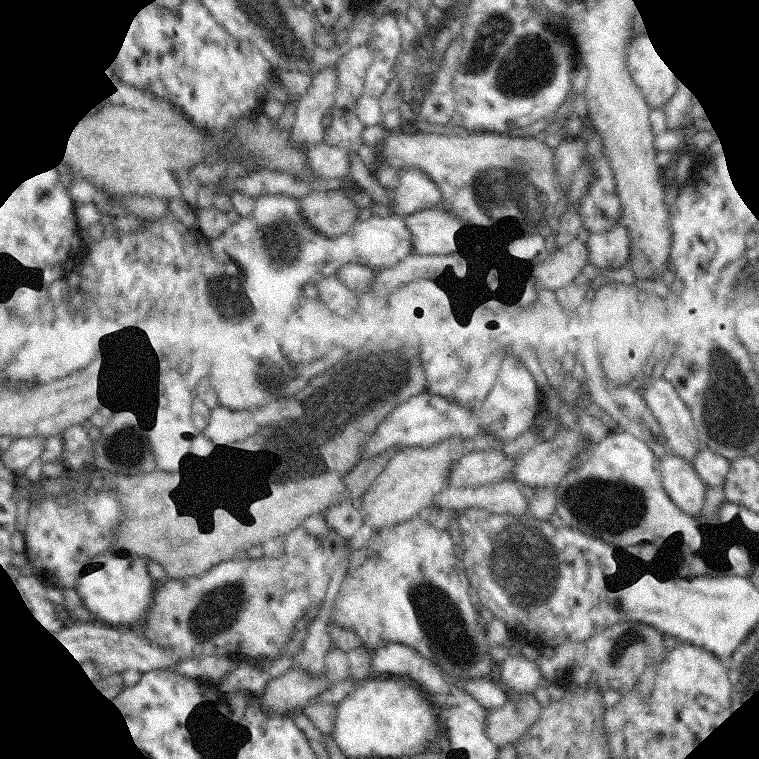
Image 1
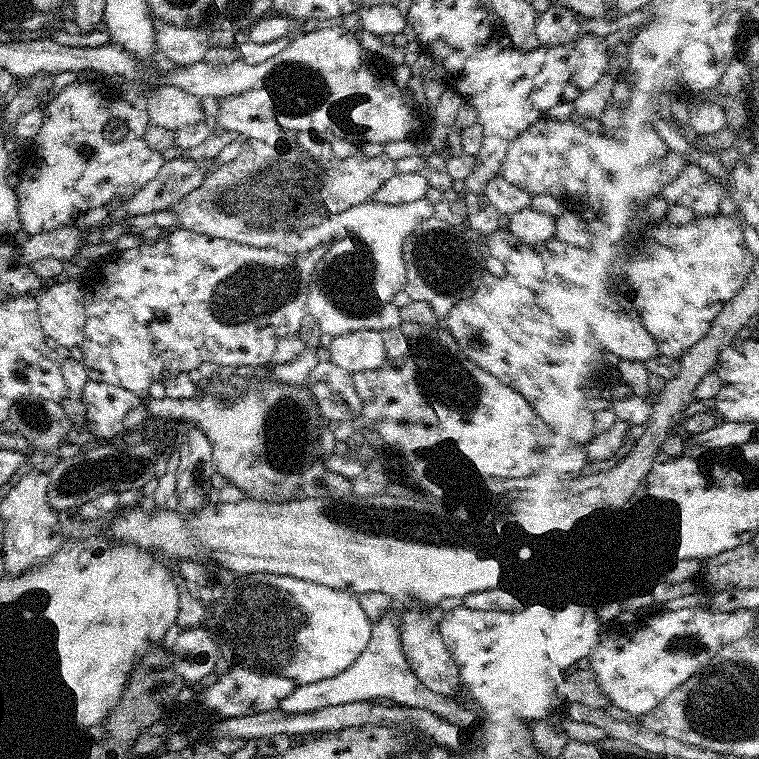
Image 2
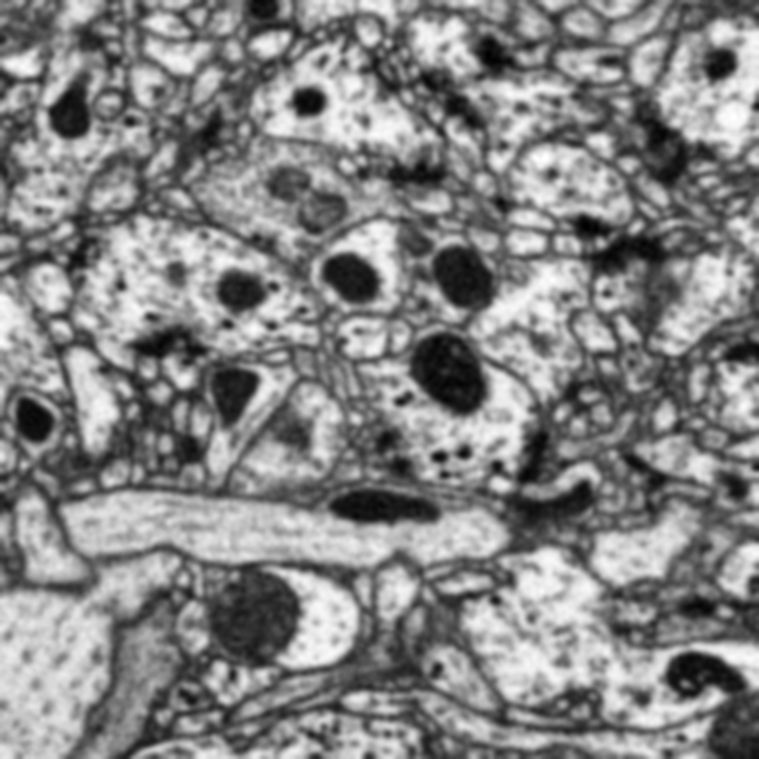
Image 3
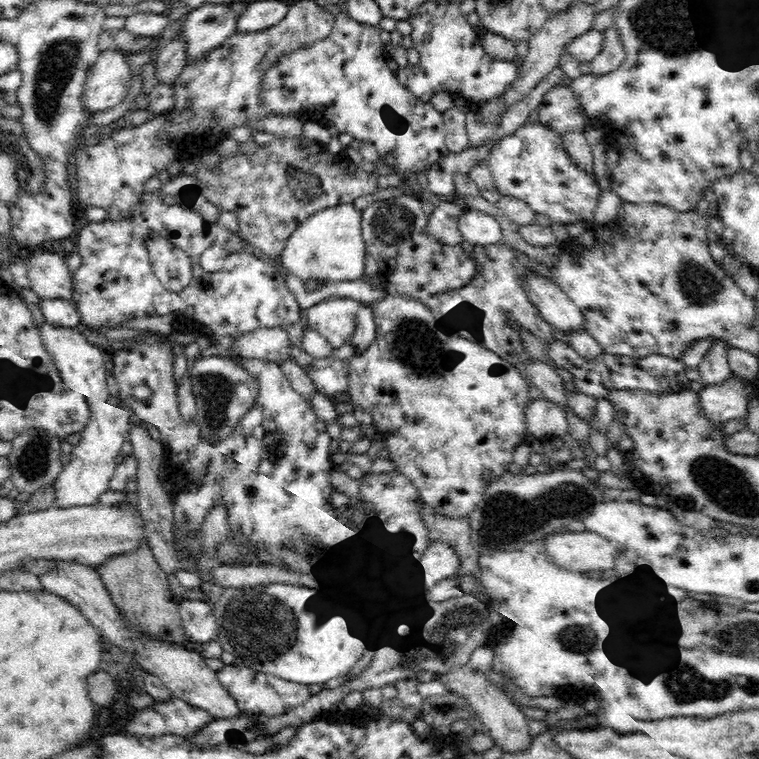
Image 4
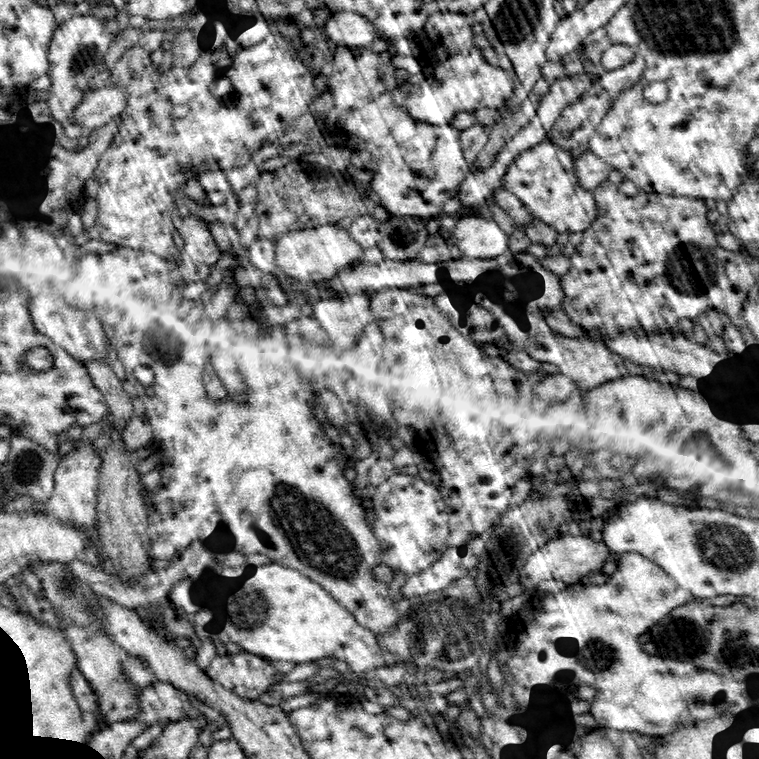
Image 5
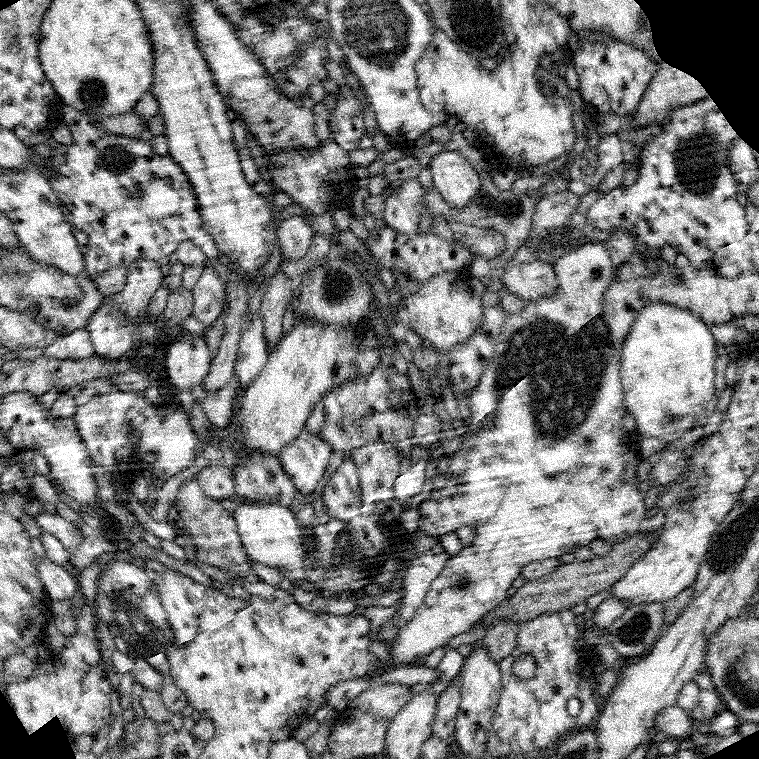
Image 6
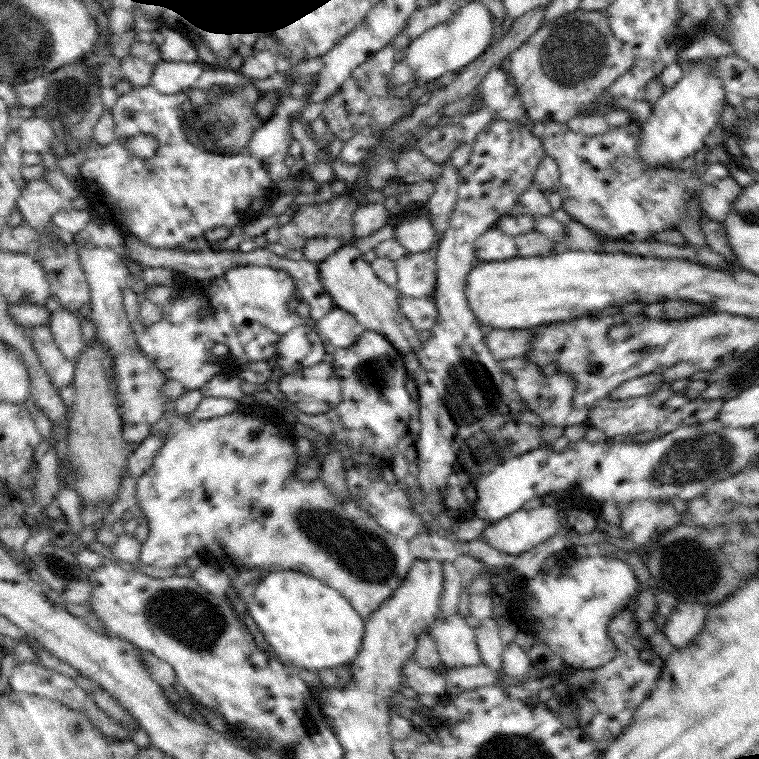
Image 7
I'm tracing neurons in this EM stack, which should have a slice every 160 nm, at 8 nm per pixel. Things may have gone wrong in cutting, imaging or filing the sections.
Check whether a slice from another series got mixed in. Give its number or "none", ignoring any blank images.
1

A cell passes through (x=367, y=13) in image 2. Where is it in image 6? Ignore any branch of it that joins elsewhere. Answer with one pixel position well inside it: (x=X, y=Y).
(x=58, y=583)

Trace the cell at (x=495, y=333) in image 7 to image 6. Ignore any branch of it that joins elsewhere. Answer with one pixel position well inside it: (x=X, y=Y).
(x=294, y=234)

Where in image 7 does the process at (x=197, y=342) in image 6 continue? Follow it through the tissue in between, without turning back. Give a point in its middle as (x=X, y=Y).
(x=416, y=235)

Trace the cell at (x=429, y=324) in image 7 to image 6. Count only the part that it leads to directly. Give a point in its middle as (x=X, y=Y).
(x=273, y=307)

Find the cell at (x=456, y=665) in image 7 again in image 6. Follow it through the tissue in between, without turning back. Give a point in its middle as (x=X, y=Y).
(x=548, y=487)

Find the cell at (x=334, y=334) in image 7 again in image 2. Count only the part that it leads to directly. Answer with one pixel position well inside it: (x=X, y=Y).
(x=360, y=351)

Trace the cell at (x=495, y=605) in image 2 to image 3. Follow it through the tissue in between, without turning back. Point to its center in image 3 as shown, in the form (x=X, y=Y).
(x=462, y=584)

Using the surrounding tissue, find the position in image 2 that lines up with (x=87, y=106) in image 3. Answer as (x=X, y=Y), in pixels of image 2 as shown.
(x=93, y=134)

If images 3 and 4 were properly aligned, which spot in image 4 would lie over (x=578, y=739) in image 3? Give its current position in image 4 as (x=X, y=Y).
(x=589, y=742)

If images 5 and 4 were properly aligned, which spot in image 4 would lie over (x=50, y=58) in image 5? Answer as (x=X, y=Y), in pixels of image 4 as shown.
(x=27, y=52)

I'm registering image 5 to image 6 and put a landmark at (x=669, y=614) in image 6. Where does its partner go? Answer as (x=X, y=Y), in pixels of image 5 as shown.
(x=36, y=518)

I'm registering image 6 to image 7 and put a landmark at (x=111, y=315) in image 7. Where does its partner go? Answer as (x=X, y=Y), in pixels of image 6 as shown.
(x=403, y=649)

